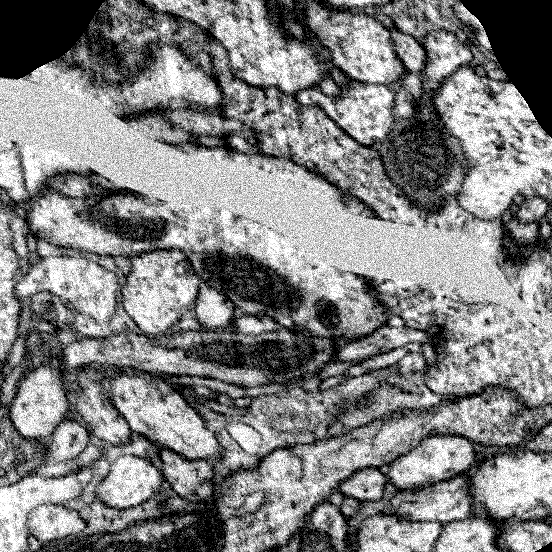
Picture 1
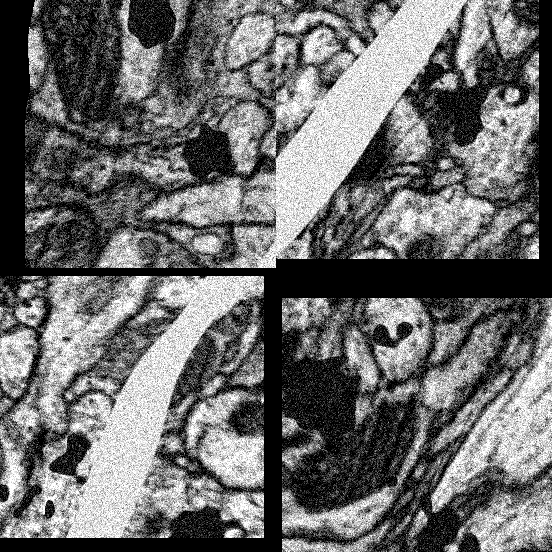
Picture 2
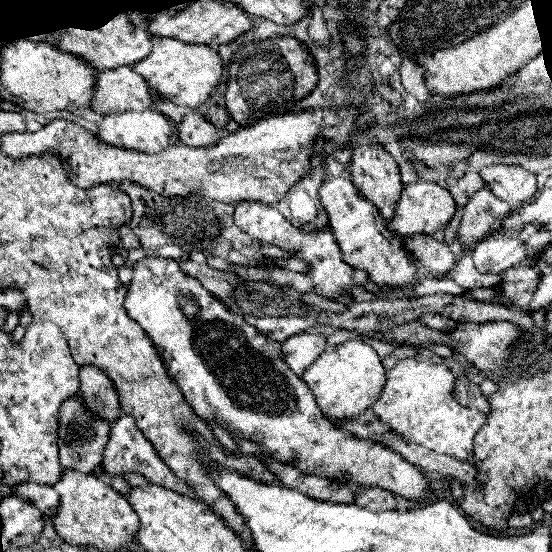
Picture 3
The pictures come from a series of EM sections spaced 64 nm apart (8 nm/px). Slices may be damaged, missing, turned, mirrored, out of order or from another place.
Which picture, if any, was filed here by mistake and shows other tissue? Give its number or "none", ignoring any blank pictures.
none

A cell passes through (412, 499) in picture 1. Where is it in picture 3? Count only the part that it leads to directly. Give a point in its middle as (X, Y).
(122, 91)

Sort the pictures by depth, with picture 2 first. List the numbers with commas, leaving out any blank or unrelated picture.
2, 3, 1

